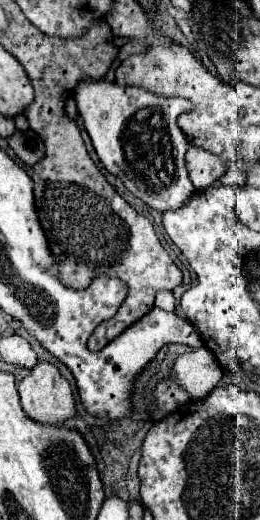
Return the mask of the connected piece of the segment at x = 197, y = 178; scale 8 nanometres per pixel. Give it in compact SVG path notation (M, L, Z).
M190 146L190 150L186 152L186 168L188 168L188 176L190 176L190 182L194 184L194 188L202 190L202 188L212 186L216 180L220 180L222 164L208 156L196 158L196 152L206 152L206 150Z

